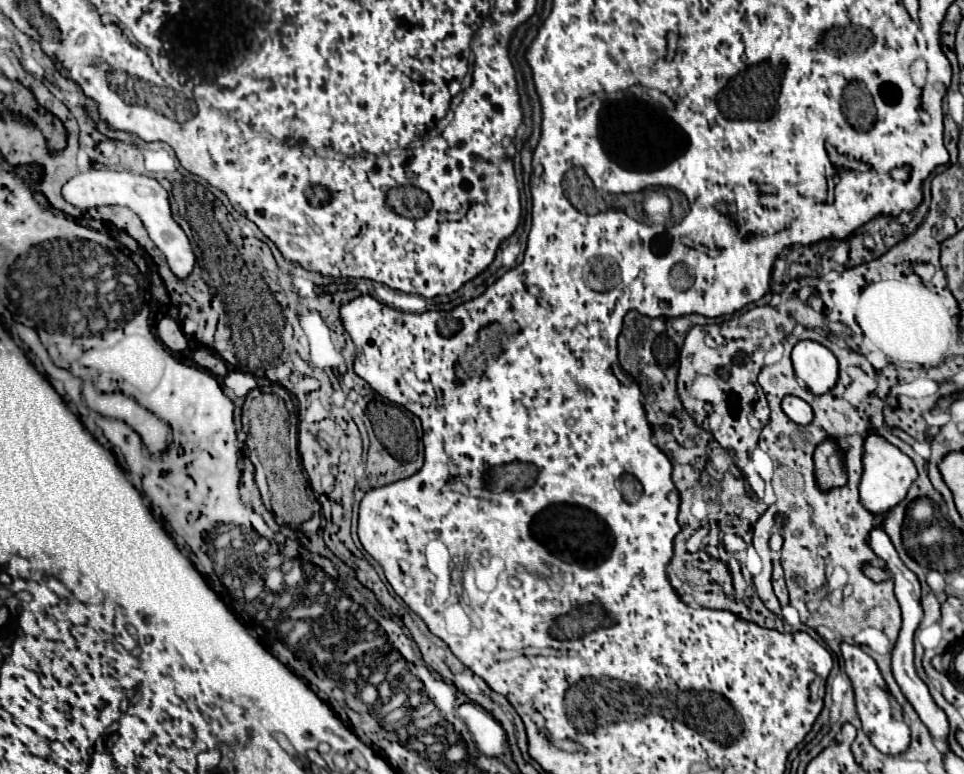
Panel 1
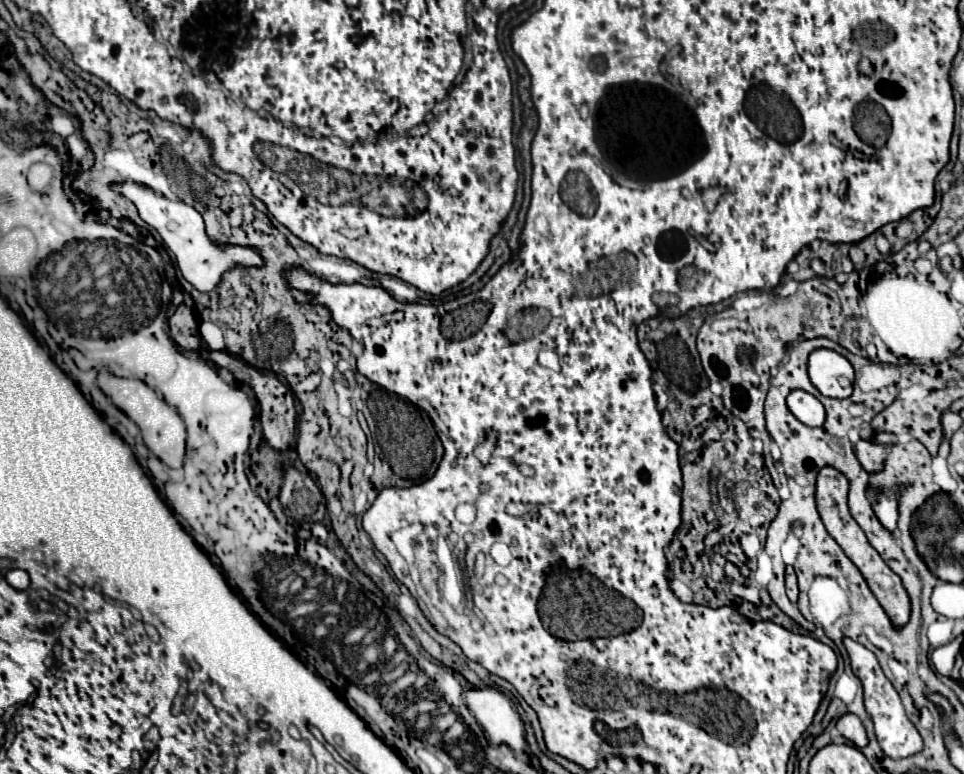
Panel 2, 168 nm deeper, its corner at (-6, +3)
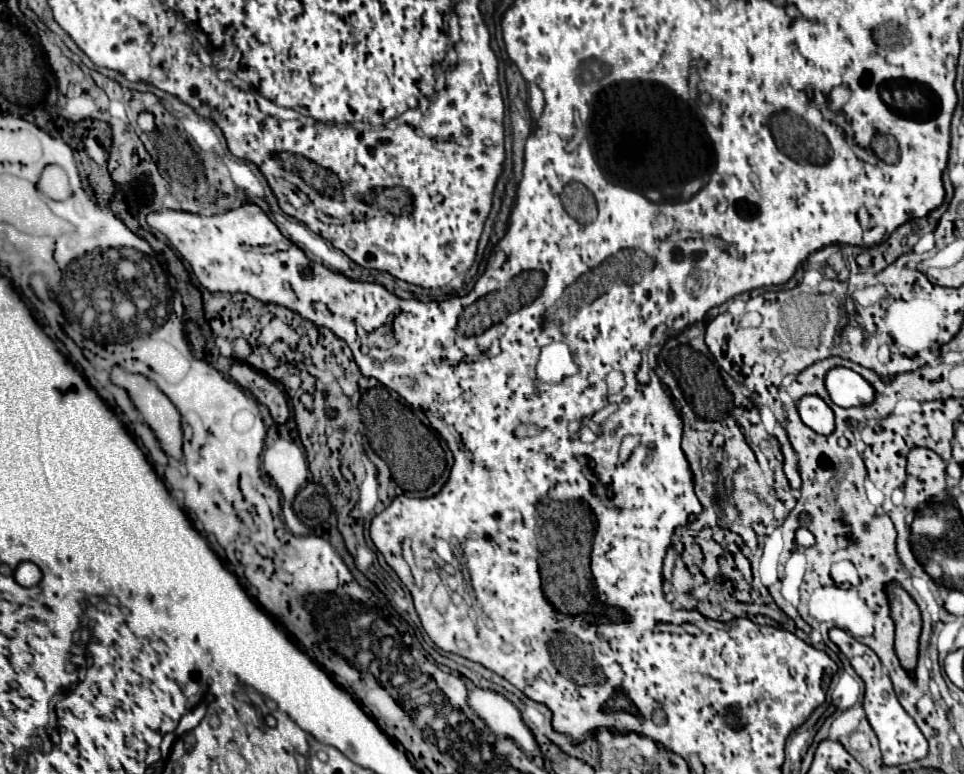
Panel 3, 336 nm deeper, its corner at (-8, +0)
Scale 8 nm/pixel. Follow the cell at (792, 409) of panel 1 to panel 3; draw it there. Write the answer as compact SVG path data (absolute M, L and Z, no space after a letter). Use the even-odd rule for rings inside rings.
M807 395L797 403L801 421L811 427L815 433L831 435L835 429L835 415L831 407L817 395Z

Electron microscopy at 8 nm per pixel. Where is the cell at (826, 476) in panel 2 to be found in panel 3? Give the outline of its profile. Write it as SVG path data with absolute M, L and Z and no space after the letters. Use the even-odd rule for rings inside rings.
M889 585L891 597L891 615L895 619L895 651L903 665L903 669L909 673L909 677L915 677L917 667L917 653L919 653L919 635L921 635L921 613L915 601L903 591L899 585Z

